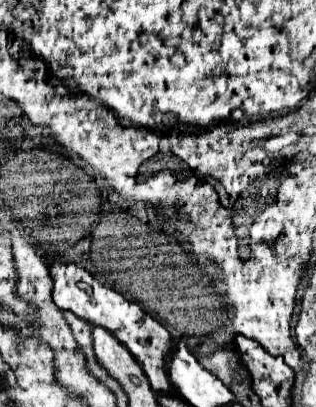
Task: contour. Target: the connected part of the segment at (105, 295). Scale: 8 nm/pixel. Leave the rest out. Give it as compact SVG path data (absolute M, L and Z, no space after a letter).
M49 257L47 265L53 279L53 303L59 309L69 309L81 319L111 331L141 365L153 391L171 391L171 387L167 387L167 375L163 375L163 351L167 349L167 339L171 337L169 331L149 313L145 313L137 303L127 301L113 287L99 283L95 275L83 269L83 265L73 261L61 261L59 257Z

